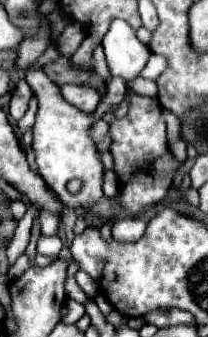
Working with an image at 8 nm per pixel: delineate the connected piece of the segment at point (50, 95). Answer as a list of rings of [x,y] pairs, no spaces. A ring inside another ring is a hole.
[[[30,66],[24,70],[26,82],[38,96],[38,114],[32,128],[32,152],[36,158],[36,166],[40,168],[40,176],[46,180],[48,188],[52,188],[58,198],[72,210],[92,210],[102,200],[102,172],[104,166],[98,160],[98,150],[94,142],[88,138],[90,128],[90,116],[82,114],[78,108],[64,102],[64,98],[58,92],[58,86],[44,74],[42,68]],[[70,180],[82,180],[84,186],[78,194],[70,194],[66,190],[66,184]]]

